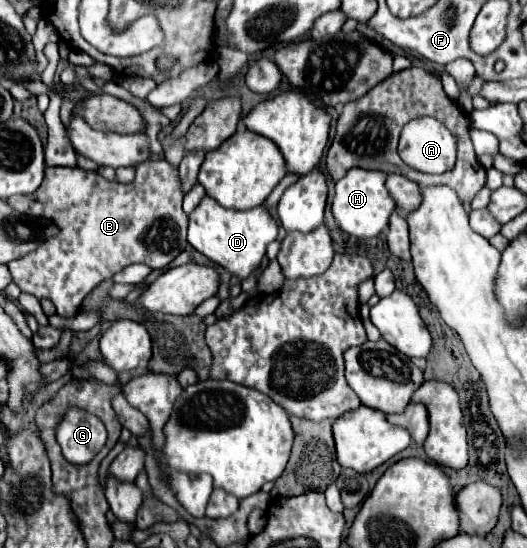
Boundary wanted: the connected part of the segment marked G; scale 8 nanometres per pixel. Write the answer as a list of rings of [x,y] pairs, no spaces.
[[[69,406],[55,428],[55,438],[71,464],[87,464],[105,446],[107,430],[95,414]]]

